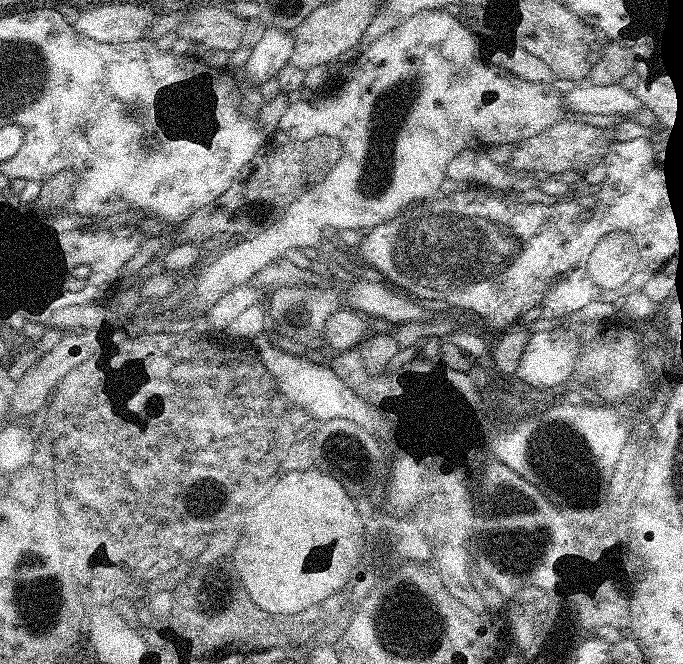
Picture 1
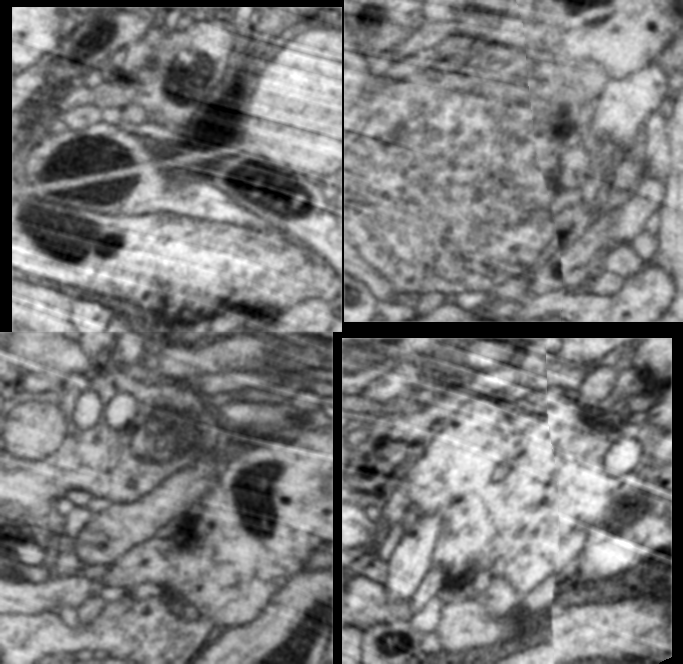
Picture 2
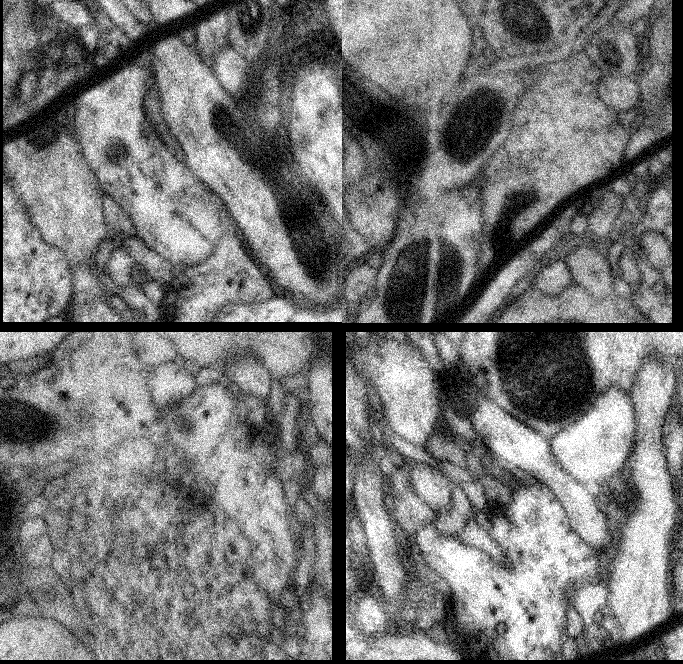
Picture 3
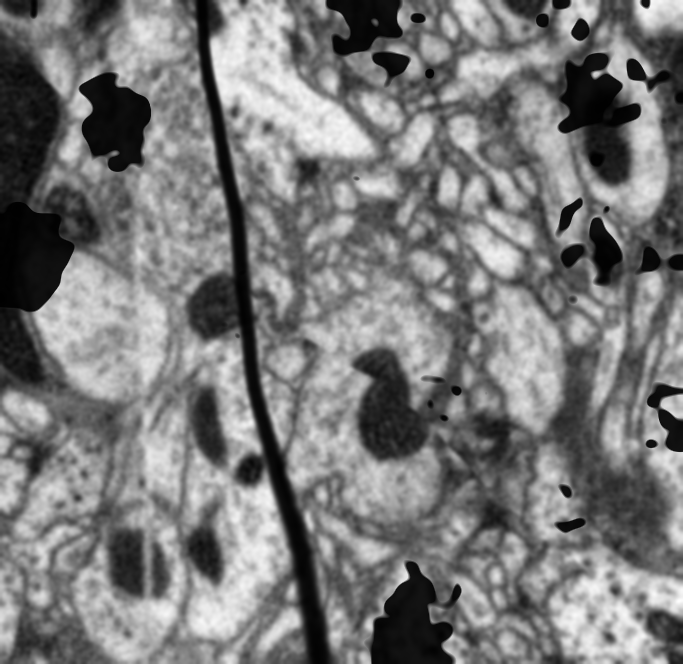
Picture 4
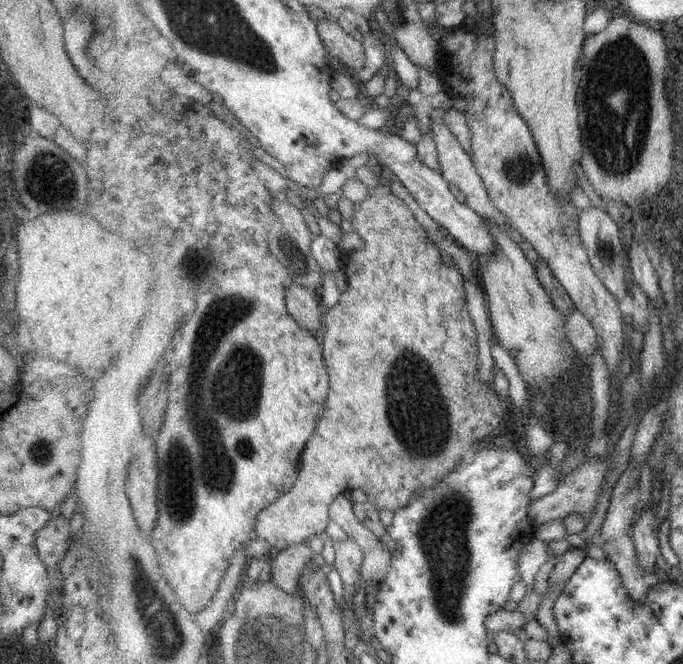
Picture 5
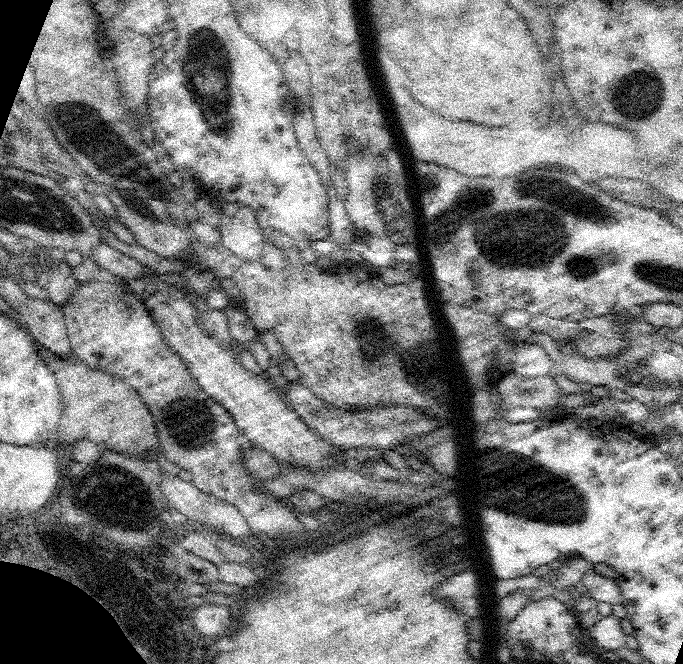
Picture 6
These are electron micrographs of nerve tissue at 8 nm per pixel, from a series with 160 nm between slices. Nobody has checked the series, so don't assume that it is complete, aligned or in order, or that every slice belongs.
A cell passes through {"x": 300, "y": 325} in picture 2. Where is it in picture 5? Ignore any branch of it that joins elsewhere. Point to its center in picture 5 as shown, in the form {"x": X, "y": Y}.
{"x": 307, "y": 307}

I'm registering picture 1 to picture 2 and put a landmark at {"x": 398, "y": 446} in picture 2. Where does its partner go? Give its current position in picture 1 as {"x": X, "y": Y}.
{"x": 245, "y": 196}

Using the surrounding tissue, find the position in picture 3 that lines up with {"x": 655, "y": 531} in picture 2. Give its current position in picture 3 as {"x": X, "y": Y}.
{"x": 613, "y": 464}

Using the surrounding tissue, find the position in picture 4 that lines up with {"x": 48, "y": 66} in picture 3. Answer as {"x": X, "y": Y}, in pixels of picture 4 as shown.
{"x": 359, "y": 331}

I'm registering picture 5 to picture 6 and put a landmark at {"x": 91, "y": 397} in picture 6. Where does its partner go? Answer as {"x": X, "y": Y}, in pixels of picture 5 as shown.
{"x": 528, "y": 60}

